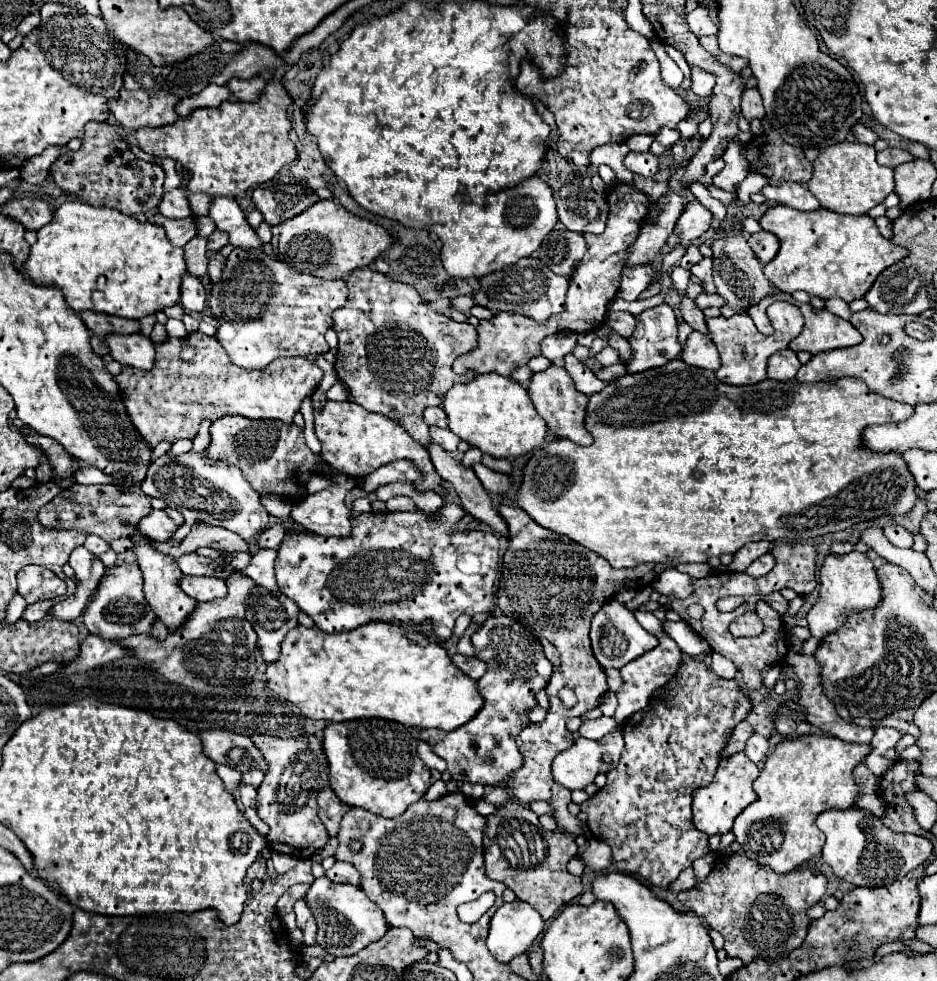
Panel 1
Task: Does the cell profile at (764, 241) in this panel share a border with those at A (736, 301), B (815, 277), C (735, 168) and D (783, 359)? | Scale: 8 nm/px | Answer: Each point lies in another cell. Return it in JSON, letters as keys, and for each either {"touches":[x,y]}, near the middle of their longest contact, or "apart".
{"A":{"touches":[753,251]},"B":{"touches":[779,244]},"C":"apart","D":"apart"}

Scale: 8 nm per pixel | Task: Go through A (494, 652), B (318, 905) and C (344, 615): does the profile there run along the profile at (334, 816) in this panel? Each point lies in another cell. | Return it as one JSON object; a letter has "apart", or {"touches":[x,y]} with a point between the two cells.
{"A":"apart","B":"apart","C":"apart"}

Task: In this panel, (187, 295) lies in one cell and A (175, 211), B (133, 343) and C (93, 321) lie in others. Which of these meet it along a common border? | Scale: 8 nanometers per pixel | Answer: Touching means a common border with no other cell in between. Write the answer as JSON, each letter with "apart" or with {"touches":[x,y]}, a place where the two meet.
{"A":"apart","B":"apart","C":"apart"}

